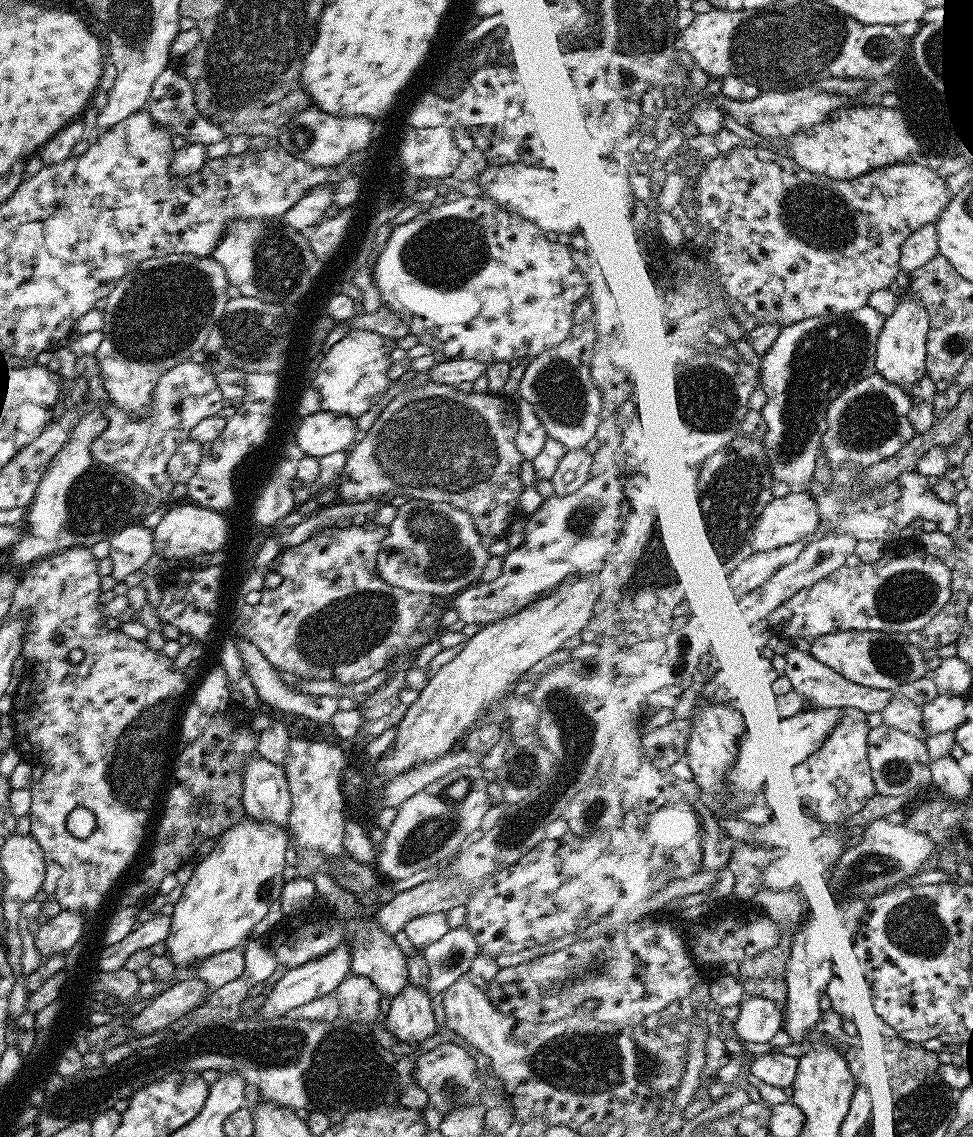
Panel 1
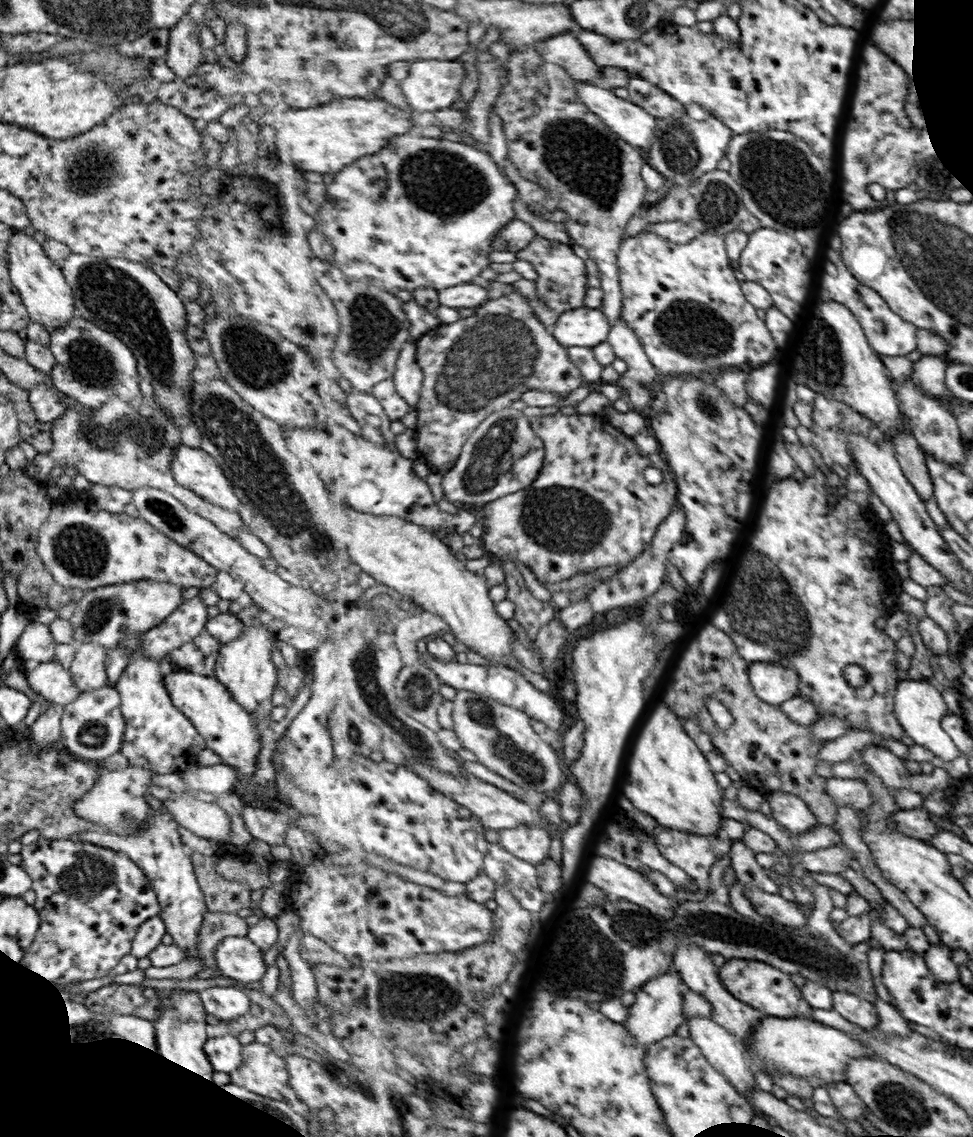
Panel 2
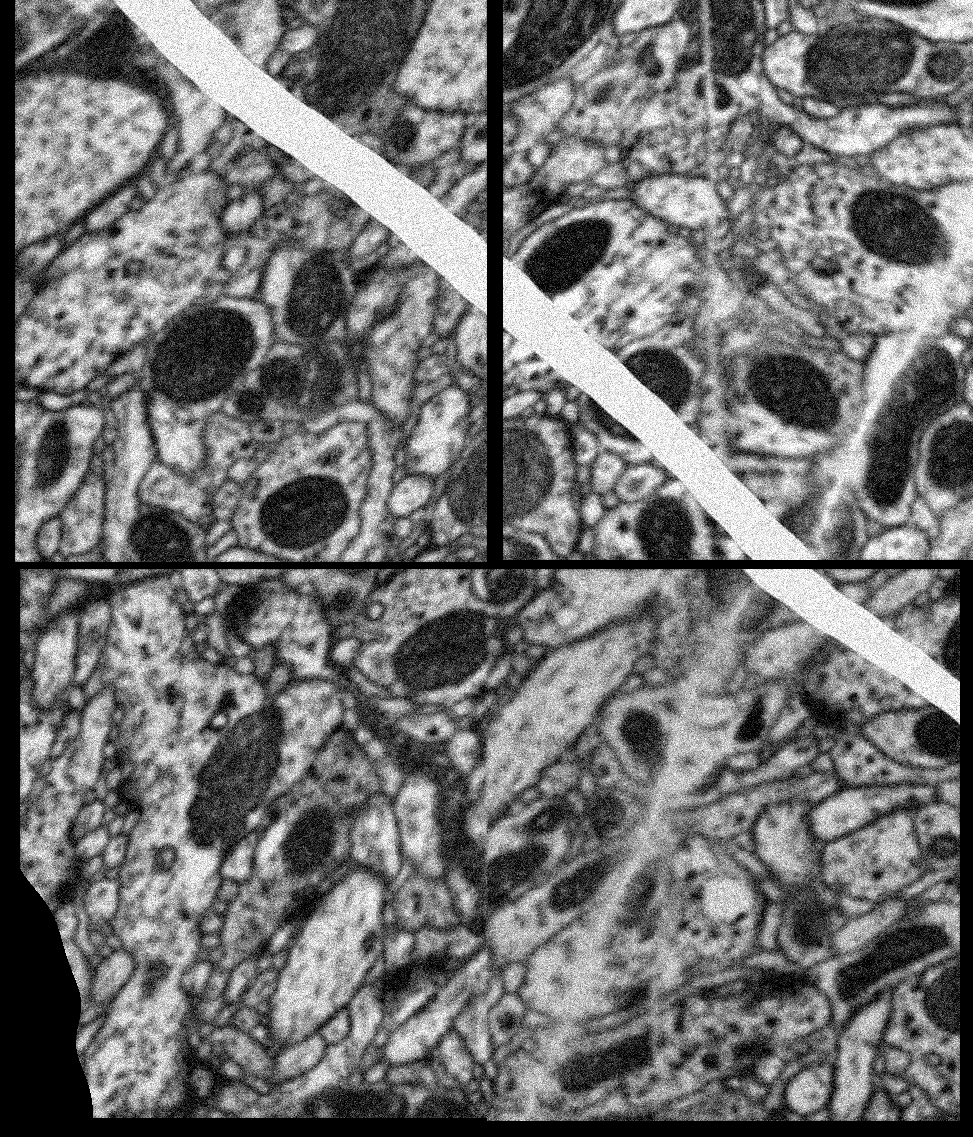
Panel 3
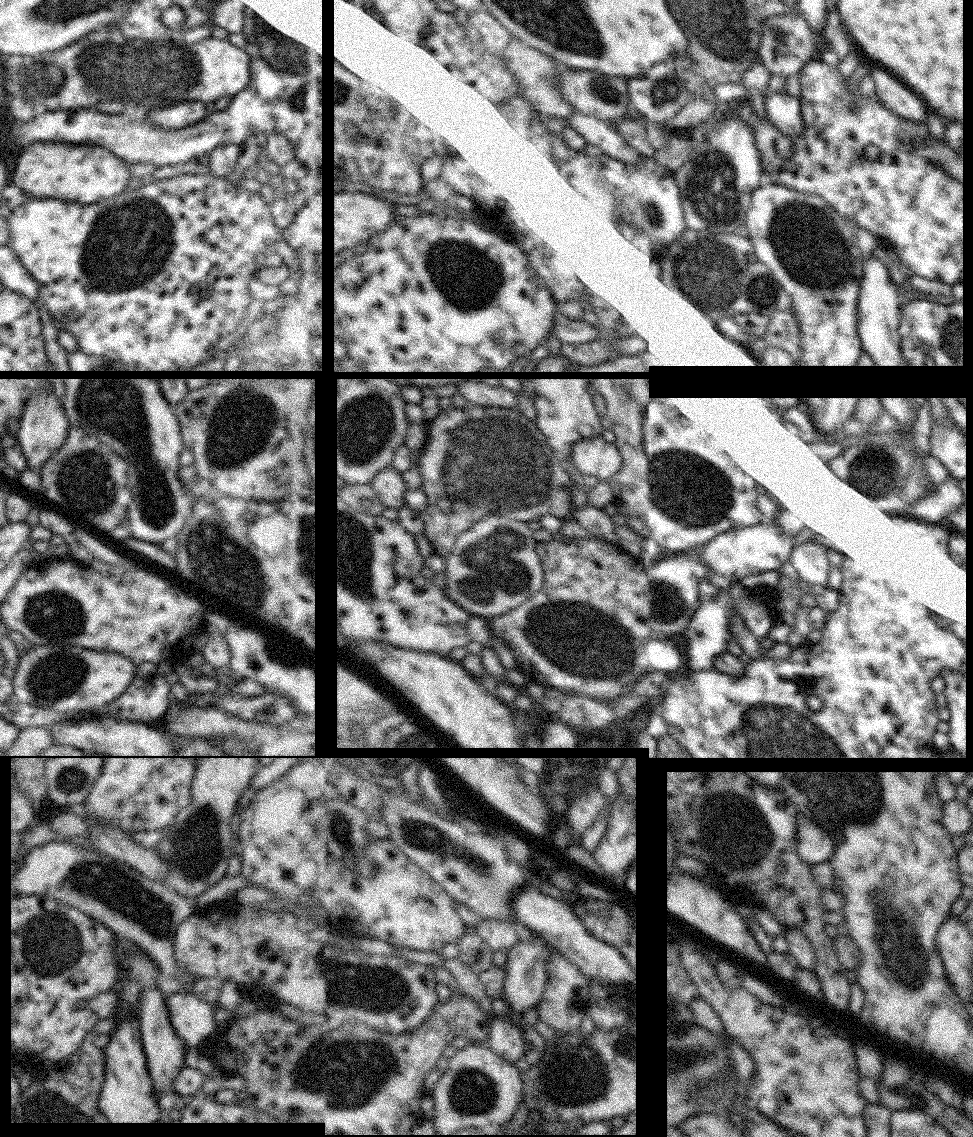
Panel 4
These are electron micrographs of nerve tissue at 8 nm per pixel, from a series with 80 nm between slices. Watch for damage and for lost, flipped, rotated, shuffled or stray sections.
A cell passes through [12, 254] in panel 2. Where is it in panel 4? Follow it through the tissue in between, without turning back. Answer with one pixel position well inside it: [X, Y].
[42, 431]

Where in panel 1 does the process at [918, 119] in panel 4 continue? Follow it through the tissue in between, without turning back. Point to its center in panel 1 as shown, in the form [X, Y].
[56, 150]

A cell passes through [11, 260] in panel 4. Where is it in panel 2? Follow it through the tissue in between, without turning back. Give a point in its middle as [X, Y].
[4, 207]

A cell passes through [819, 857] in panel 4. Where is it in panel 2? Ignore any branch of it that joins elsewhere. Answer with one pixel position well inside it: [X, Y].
[776, 684]

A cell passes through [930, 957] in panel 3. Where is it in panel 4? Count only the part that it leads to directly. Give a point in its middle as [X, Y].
[133, 907]

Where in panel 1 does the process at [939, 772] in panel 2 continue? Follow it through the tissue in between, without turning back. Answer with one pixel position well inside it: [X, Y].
[58, 935]

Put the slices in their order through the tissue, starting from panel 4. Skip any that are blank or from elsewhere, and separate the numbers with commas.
4, 3, 1, 2

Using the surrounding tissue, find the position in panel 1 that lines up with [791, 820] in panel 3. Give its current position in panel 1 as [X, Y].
[727, 749]

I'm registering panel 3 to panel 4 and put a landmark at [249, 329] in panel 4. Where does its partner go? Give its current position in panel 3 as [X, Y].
[776, 299]

